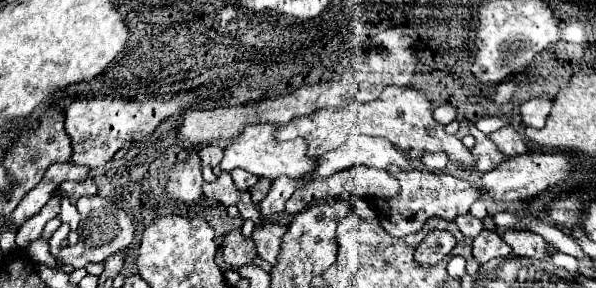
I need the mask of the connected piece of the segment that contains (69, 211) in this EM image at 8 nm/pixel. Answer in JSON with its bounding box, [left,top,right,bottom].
[54,188,78,230]

